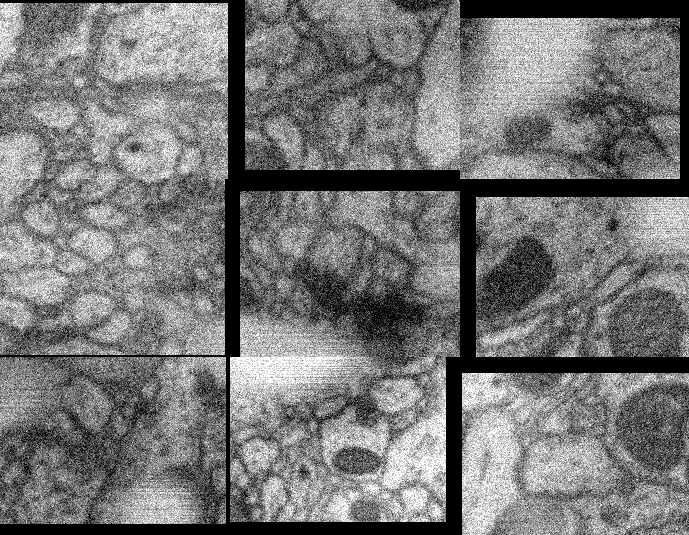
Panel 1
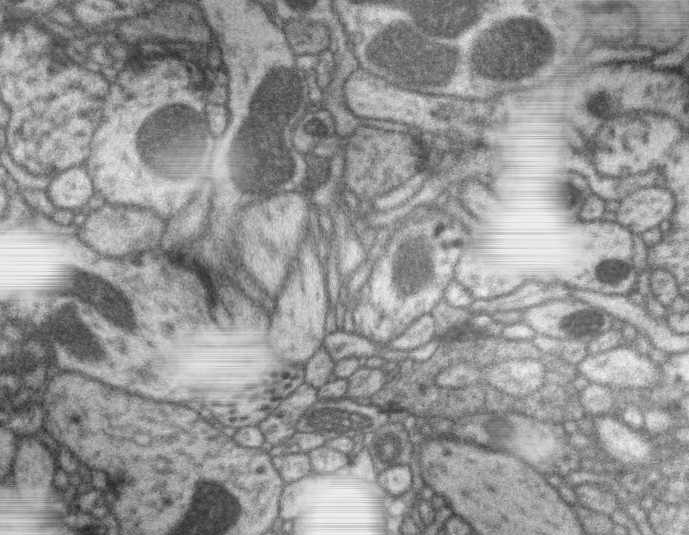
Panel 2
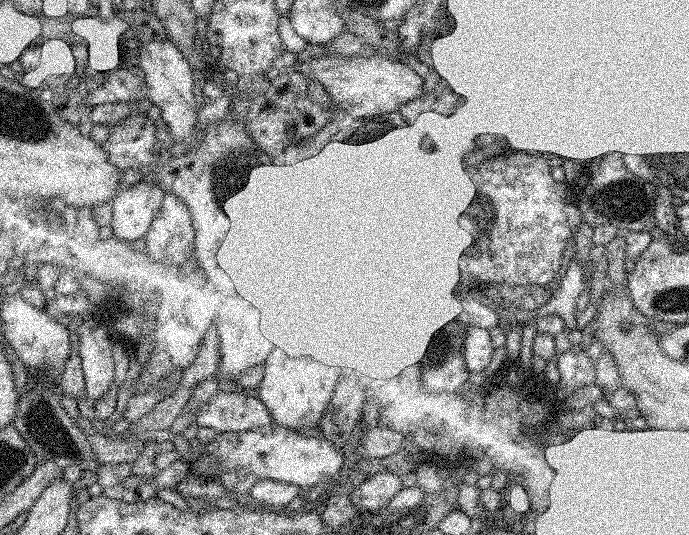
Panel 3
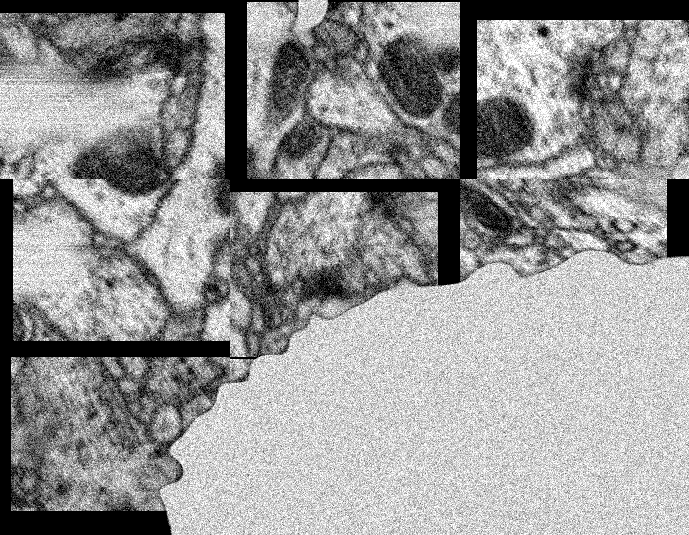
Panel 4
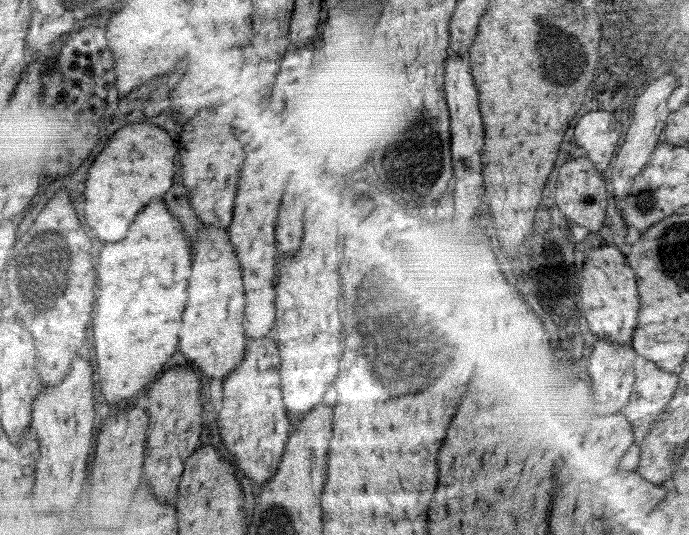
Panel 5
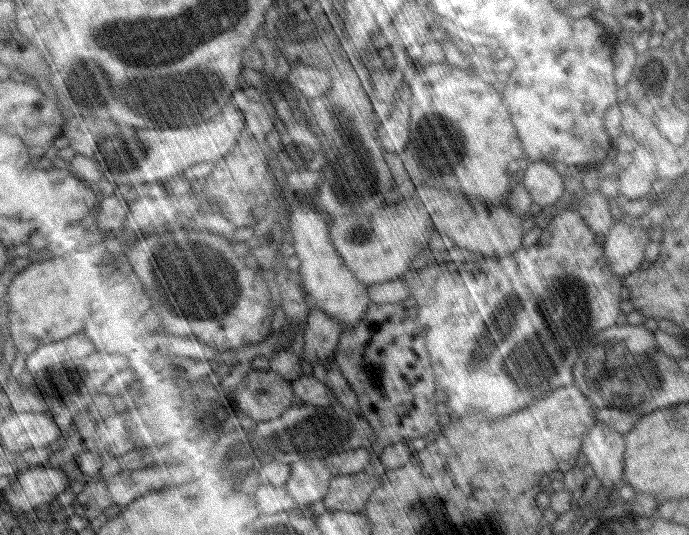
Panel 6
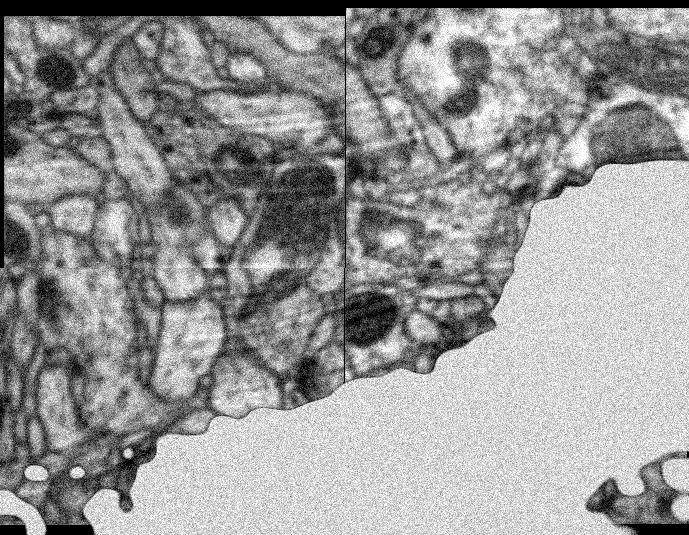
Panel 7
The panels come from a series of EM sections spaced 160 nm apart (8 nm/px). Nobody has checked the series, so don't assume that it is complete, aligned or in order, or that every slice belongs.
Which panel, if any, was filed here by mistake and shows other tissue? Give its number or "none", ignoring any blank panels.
5

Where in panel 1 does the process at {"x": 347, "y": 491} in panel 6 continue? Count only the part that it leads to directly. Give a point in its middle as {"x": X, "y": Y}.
{"x": 19, "y": 315}

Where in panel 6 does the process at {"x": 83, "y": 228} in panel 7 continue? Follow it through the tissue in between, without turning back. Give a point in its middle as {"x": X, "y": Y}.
{"x": 545, "y": 185}

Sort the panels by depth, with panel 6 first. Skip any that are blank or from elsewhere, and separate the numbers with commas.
6, 2, 4, 1, 3, 7

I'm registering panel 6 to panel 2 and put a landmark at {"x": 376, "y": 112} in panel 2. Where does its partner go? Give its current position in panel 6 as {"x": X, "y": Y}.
{"x": 234, "y": 143}

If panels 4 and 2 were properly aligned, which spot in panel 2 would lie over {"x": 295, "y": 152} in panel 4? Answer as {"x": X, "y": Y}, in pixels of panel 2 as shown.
{"x": 301, "y": 136}

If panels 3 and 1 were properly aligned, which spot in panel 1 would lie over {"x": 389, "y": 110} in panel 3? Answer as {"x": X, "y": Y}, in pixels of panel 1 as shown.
{"x": 549, "y": 487}

